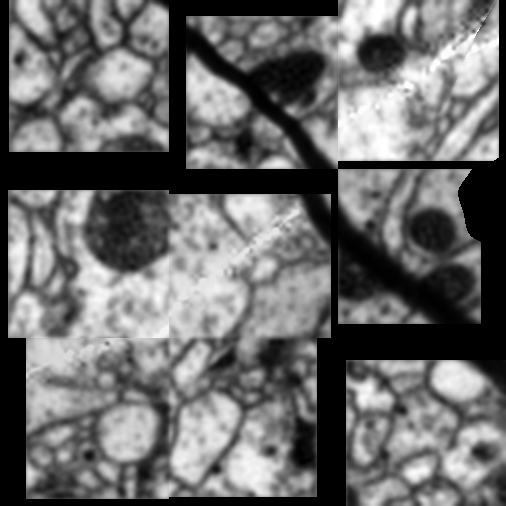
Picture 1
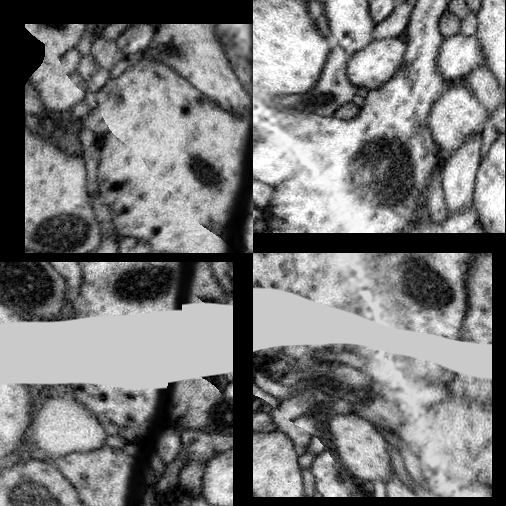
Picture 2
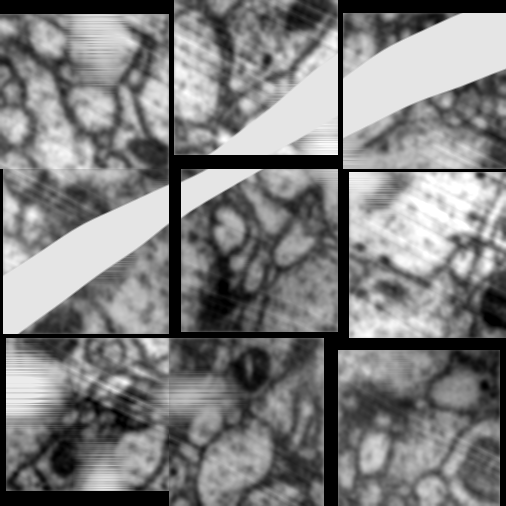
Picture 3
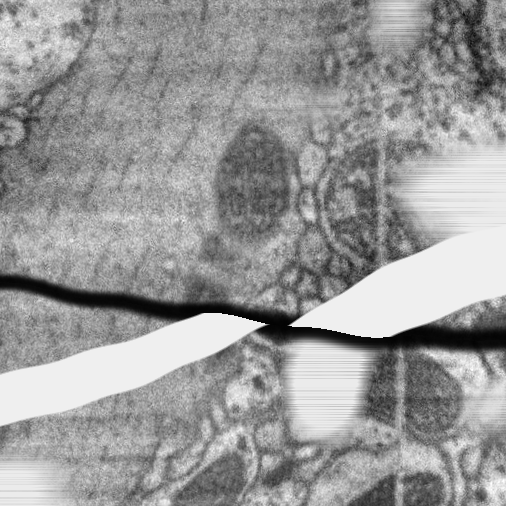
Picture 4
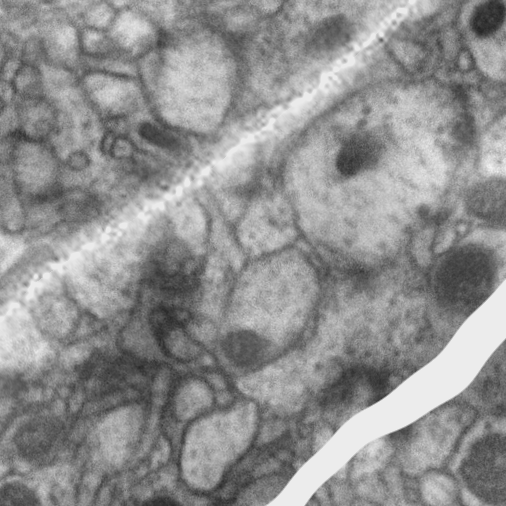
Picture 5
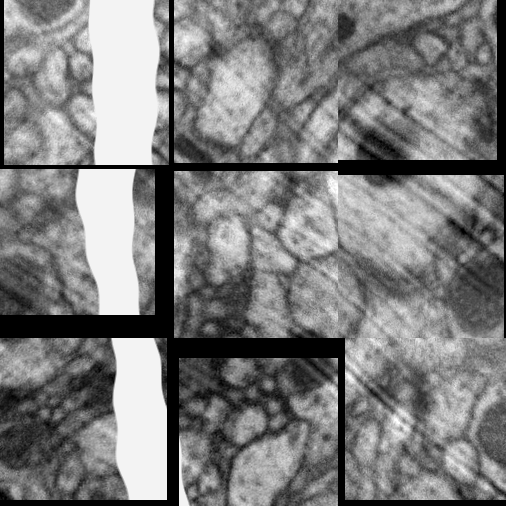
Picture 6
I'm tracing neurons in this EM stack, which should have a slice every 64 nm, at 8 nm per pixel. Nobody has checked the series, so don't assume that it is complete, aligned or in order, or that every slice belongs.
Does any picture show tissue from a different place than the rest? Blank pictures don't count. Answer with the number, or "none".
4

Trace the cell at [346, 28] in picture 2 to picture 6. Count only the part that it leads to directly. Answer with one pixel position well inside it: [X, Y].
[189, 42]

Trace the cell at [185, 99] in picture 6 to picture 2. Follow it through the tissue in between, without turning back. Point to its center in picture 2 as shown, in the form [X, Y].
[375, 65]

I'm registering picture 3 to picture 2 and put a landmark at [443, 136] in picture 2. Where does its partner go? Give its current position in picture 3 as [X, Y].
[19, 178]

